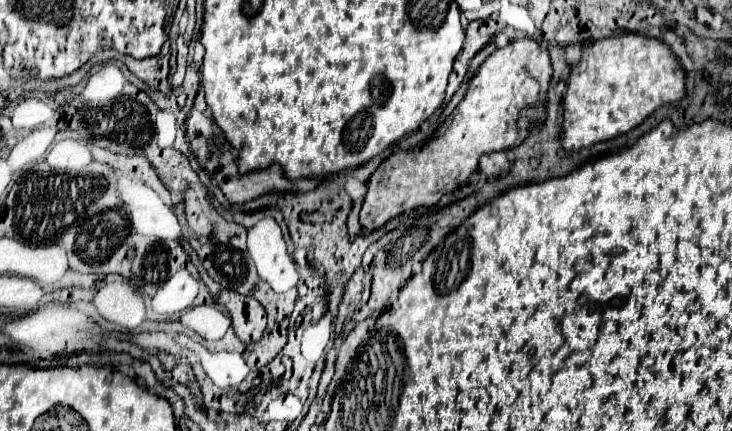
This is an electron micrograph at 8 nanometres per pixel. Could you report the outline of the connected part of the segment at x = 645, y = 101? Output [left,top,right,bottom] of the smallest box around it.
[562,33,686,151]

